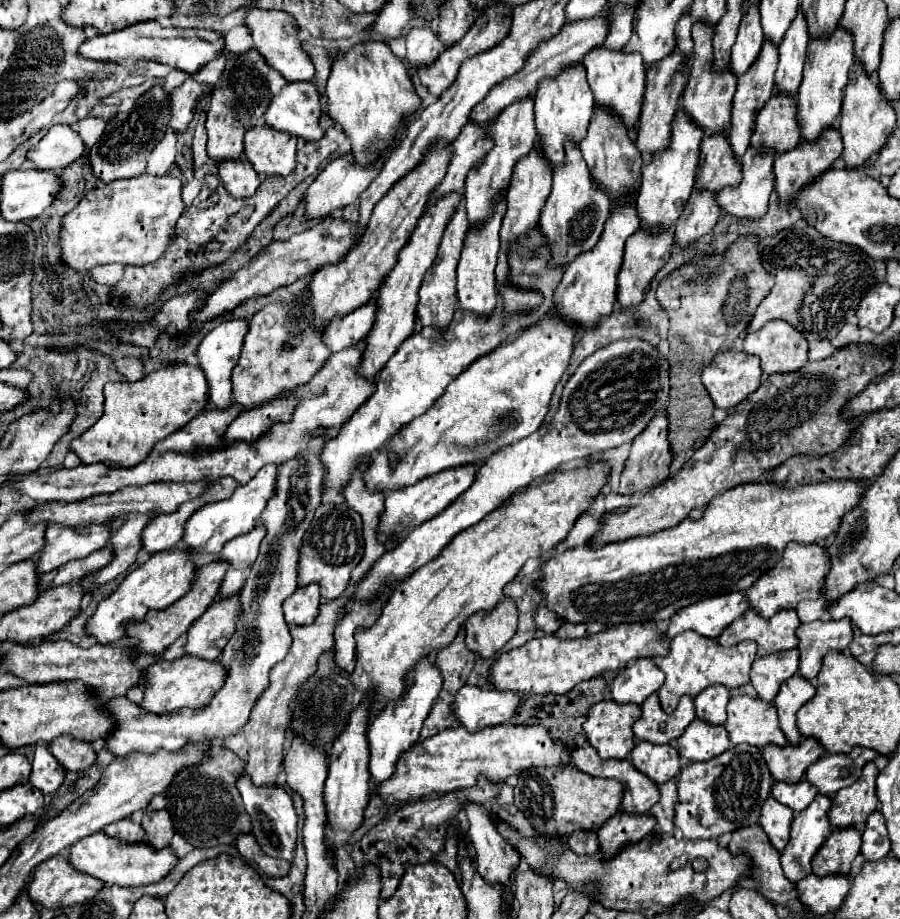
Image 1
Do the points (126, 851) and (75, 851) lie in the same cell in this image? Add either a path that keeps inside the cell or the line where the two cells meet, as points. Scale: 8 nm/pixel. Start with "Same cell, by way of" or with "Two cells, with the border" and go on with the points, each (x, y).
Same cell, by way of (124, 853), (96, 861), (85, 857)

